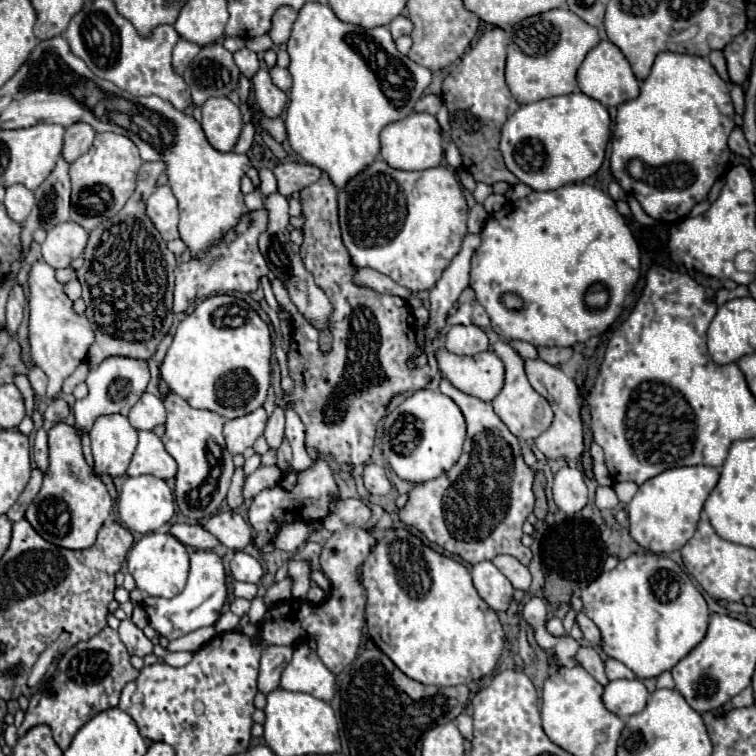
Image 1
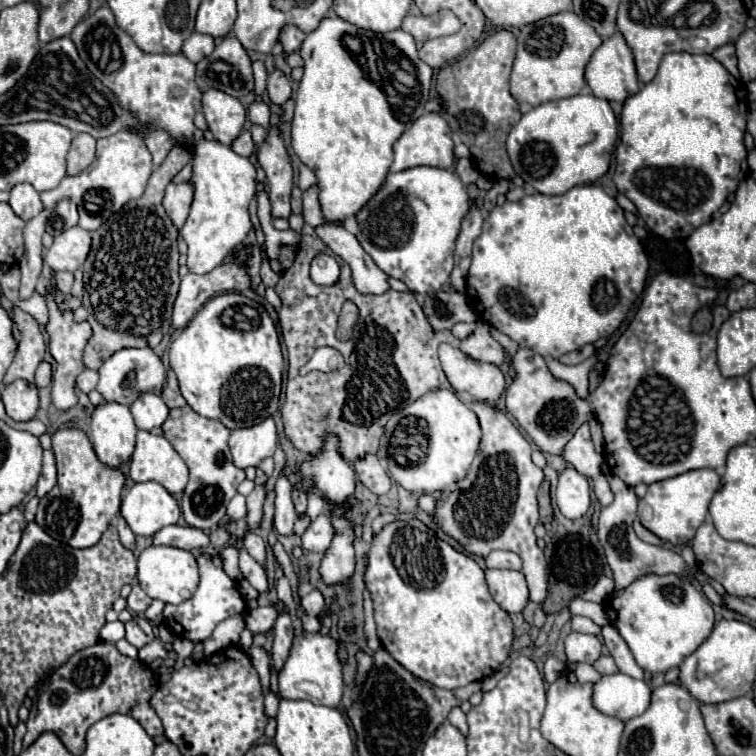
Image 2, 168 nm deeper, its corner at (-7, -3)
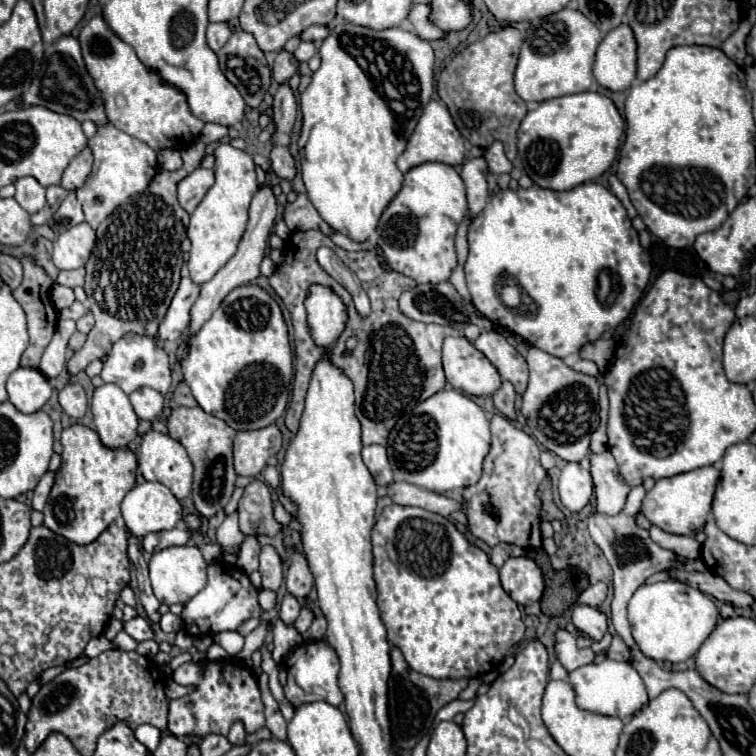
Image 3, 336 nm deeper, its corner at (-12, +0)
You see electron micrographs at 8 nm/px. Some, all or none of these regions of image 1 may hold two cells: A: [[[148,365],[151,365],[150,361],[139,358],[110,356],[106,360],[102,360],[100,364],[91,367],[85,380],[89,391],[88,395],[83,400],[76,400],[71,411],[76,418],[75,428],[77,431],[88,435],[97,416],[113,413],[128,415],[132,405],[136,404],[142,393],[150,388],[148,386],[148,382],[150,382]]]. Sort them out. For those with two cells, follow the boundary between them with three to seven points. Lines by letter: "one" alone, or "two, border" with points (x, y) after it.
A: one

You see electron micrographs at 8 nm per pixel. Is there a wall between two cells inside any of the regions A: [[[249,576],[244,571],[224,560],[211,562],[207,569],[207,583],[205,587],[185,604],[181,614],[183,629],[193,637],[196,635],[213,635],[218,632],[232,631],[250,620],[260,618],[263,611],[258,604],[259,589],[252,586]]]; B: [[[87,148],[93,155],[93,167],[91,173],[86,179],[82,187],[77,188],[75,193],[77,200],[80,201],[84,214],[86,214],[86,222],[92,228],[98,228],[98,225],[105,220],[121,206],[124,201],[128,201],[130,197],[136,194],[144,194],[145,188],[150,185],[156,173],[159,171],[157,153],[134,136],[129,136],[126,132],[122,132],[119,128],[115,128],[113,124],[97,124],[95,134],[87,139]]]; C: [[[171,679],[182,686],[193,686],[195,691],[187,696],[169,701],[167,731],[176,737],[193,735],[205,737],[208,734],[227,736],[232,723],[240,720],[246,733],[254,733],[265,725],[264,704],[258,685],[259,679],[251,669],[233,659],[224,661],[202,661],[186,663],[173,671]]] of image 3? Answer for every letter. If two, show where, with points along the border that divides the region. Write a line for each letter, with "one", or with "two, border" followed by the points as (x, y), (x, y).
A: one
B: one
C: one

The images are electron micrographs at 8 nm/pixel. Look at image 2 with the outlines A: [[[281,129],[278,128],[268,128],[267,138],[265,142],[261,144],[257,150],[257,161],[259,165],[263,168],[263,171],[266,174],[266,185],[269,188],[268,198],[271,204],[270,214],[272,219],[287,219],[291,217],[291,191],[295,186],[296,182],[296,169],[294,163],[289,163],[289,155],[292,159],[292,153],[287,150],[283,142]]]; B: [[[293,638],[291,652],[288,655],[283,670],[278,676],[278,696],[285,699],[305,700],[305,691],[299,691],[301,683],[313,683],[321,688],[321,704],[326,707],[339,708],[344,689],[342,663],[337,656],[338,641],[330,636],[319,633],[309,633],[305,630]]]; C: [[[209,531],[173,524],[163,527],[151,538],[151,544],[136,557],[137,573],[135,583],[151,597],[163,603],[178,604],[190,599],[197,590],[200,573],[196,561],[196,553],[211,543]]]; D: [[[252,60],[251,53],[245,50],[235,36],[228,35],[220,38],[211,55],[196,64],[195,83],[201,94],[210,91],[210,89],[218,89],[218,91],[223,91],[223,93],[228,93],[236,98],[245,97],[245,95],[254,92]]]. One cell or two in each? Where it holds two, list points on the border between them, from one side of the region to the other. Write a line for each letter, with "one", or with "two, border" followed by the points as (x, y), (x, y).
A: one
B: one
C: two, border (151, 543), (167, 544), (194, 552)
D: one

